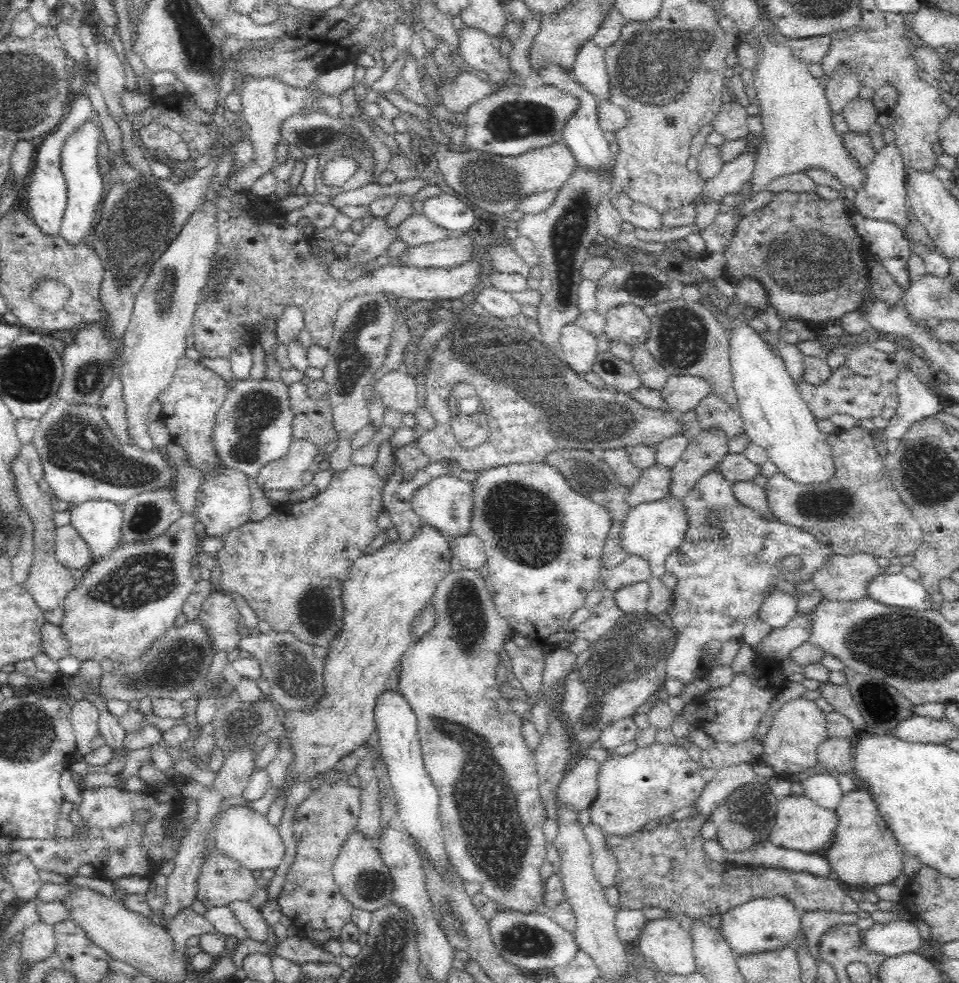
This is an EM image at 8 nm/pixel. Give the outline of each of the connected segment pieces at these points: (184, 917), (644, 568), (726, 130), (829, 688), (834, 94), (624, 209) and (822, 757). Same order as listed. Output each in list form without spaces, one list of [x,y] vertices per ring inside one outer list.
[[[191,906],[178,910],[166,929],[173,936],[177,952],[181,952],[181,954],[187,952],[186,942],[190,936],[198,936],[215,930],[208,919],[204,915],[196,913]]]
[[[628,556],[621,564],[607,572],[606,589],[613,594],[618,588],[648,581],[651,578],[651,569],[648,561],[638,556]]]
[[[731,101],[723,104],[712,126],[725,140],[744,139],[749,134],[748,118],[745,108],[740,103]]]
[[[828,682],[818,689],[819,694],[826,702],[832,705],[834,711],[844,715],[857,732],[861,732],[865,728],[864,717],[860,714],[858,707],[854,703],[850,690],[846,684],[834,685]]]
[[[848,64],[838,69],[838,72],[828,79],[825,87],[829,108],[833,117],[843,114],[843,110],[848,102],[852,102],[858,97],[861,85],[855,72],[848,68]]]
[[[624,192],[610,196],[610,199],[622,221],[644,230],[660,230],[662,228],[662,216],[654,208],[632,200]]]
[[[832,736],[818,745],[817,757],[825,772],[832,775],[837,775],[838,772],[849,772],[854,775],[853,742],[852,736]]]

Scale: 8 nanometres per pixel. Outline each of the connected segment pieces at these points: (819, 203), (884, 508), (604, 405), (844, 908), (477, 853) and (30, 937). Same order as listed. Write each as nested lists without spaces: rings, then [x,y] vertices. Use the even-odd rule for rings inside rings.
[[[777,192],[767,206],[742,217],[736,236],[729,244],[728,252],[723,252],[723,276],[734,283],[748,277],[762,283],[768,304],[776,309],[782,322],[798,319],[813,326],[838,320],[847,312],[861,310],[864,306],[862,292],[869,283],[864,261],[869,250],[856,232],[842,198],[828,200],[816,192]]]
[[[855,426],[853,429],[836,429],[827,437],[827,443],[833,456],[836,474],[825,483],[813,485],[796,484],[784,473],[778,471],[767,478],[764,487],[767,509],[774,513],[776,520],[799,526],[808,531],[822,545],[828,545],[836,555],[852,556],[860,553],[874,557],[904,558],[915,553],[922,543],[922,529],[912,516],[908,505],[898,496],[892,486],[891,478],[885,467],[883,457],[876,451],[873,433],[864,427]]]
[[[464,316],[460,324],[456,324],[452,328],[452,332],[447,332],[440,341],[435,344],[434,356],[432,356],[432,365],[429,371],[429,381],[426,386],[426,401],[425,407],[434,418],[434,426],[432,429],[421,430],[419,438],[416,440],[418,448],[429,456],[432,461],[440,461],[442,459],[453,459],[459,463],[460,470],[466,472],[478,473],[495,466],[502,466],[512,463],[532,463],[544,460],[548,451],[558,450],[558,448],[568,449],[584,449],[595,453],[601,453],[606,449],[626,448],[627,446],[648,445],[650,447],[657,446],[657,443],[662,442],[665,438],[682,433],[682,435],[689,435],[687,424],[678,420],[674,413],[666,408],[652,409],[644,406],[640,401],[636,400],[629,393],[625,393],[614,388],[604,388],[602,390],[593,387],[577,372],[574,372],[563,360],[560,355],[554,354],[551,350],[544,347],[540,340],[536,340],[536,336],[532,336],[528,330],[523,328],[523,324],[519,321],[494,321],[493,317],[482,318],[482,316]],[[468,382],[473,387],[473,390],[479,394],[479,399],[483,404],[485,414],[489,422],[489,435],[488,438],[477,446],[475,449],[465,449],[460,447],[455,434],[452,432],[450,426],[451,412],[448,410],[448,394],[450,394],[452,386],[455,383]]]
[[[708,814],[689,816],[630,836],[606,836],[606,846],[618,860],[615,885],[620,893],[619,906],[622,909],[658,907],[664,912],[682,912],[684,919],[691,921],[725,913],[754,897],[782,895],[792,900],[802,914],[815,910],[840,914],[858,911],[856,901],[846,895],[846,886],[834,876],[821,877],[810,872],[764,866],[736,868],[712,860],[702,848],[701,836],[701,829],[709,817]]]
[[[469,569],[460,570],[460,572],[450,572],[437,585],[431,600],[435,611],[434,627],[425,633],[422,638],[418,638],[416,642],[412,642],[406,650],[404,650],[400,660],[400,674],[397,690],[410,705],[414,715],[416,715],[416,728],[420,739],[420,749],[422,749],[422,758],[426,771],[430,775],[430,780],[436,787],[439,801],[439,821],[442,825],[442,835],[444,836],[443,845],[445,846],[446,856],[452,868],[456,870],[460,879],[464,883],[472,882],[480,885],[481,895],[487,896],[495,902],[494,911],[518,911],[518,913],[535,913],[536,911],[547,911],[545,909],[544,899],[544,879],[540,875],[541,866],[547,862],[546,859],[546,836],[543,834],[543,827],[546,817],[545,805],[539,793],[538,772],[534,764],[533,750],[526,746],[522,739],[522,731],[520,731],[521,717],[514,713],[514,709],[510,707],[507,700],[499,692],[496,681],[496,670],[502,662],[500,651],[504,650],[505,642],[510,638],[510,625],[504,617],[500,617],[500,613],[496,611],[493,604],[492,596],[490,596],[485,579],[480,576],[479,572]]]
[[[36,920],[32,926],[24,928],[21,946],[21,956],[31,966],[34,960],[50,958],[55,943],[55,931],[52,924],[44,920]]]

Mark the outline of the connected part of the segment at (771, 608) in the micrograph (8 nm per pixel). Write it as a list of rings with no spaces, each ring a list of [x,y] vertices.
[[[772,592],[762,604],[758,616],[762,623],[766,623],[772,629],[778,629],[785,626],[797,615],[797,598],[788,596],[786,592]]]

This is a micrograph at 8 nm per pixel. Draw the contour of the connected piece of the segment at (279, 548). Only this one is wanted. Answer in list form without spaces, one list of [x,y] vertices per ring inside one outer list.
[[[352,463],[346,470],[335,471],[326,490],[318,492],[312,498],[295,503],[285,502],[274,508],[264,519],[260,521],[250,520],[241,524],[238,528],[222,537],[222,546],[217,552],[220,567],[222,568],[219,590],[229,595],[230,593],[238,593],[254,610],[254,613],[258,615],[259,621],[264,620],[272,626],[272,631],[278,633],[290,632],[298,640],[311,644],[313,647],[323,646],[328,649],[332,640],[342,632],[342,626],[344,626],[345,609],[341,592],[342,584],[348,578],[352,564],[366,553],[365,550],[370,546],[379,530],[375,522],[376,516],[378,516],[378,512],[380,512],[383,505],[381,500],[382,484],[383,482],[371,465],[354,465]]]

